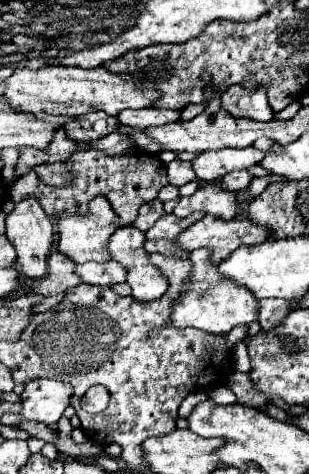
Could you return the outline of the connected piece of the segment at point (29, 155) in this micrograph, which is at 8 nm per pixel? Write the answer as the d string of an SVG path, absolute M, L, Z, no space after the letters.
M22 149L20 157L18 157L18 165L24 165L24 171L28 173L34 165L44 163L46 161L46 153L44 151L34 151L34 149Z

